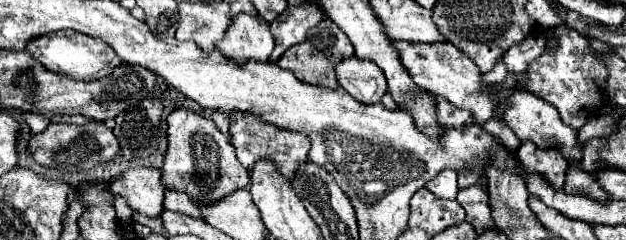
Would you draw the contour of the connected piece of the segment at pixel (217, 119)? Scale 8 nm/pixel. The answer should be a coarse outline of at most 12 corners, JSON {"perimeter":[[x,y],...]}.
{"perimeter":[[214,111],[212,117],[218,131],[232,139],[230,121],[238,111]]}

